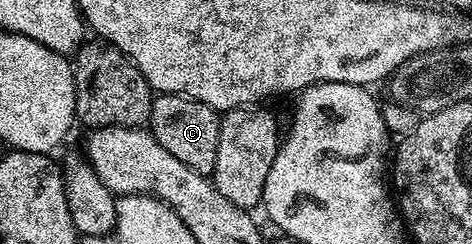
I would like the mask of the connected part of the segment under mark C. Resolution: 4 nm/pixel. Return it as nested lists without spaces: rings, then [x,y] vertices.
[[[159,94],[151,103],[149,129],[165,152],[173,152],[173,156],[177,156],[181,164],[189,164],[193,172],[211,176],[217,164],[219,119],[220,115],[212,106],[187,98],[184,94]]]

